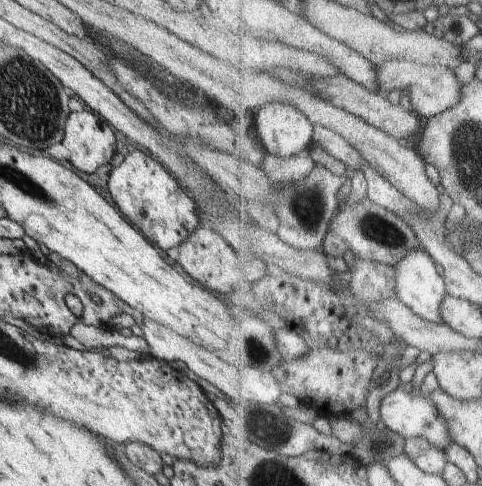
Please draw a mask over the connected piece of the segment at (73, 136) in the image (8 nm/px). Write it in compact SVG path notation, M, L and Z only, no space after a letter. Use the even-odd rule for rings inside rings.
M89 109L70 113L61 143L70 152L69 166L83 176L106 166L116 152L114 130Z

